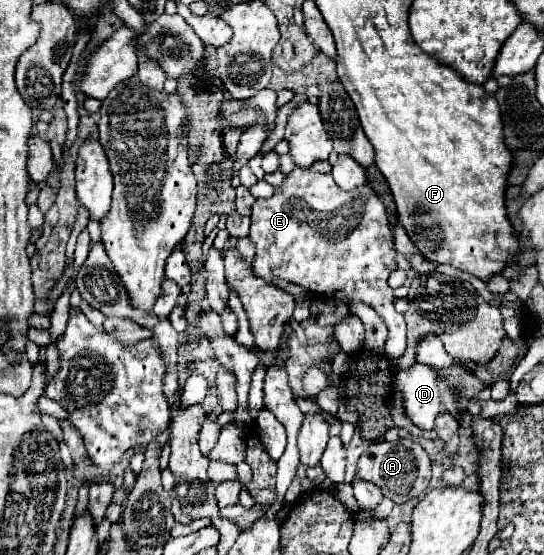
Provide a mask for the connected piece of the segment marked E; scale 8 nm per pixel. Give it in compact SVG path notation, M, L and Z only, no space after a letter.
M294 168L282 186L276 188L274 196L268 200L256 200L252 206L252 226L250 226L250 240L256 246L254 258L254 274L270 282L274 276L300 284L310 294L330 296L344 302L360 300L372 306L378 316L388 326L388 342L386 354L390 358L400 358L406 348L406 322L394 310L392 288L388 286L388 276L396 270L394 250L392 250L392 228L386 218L384 204L374 194L374 190L364 184L356 190L342 190L332 174L316 174L306 168Z

